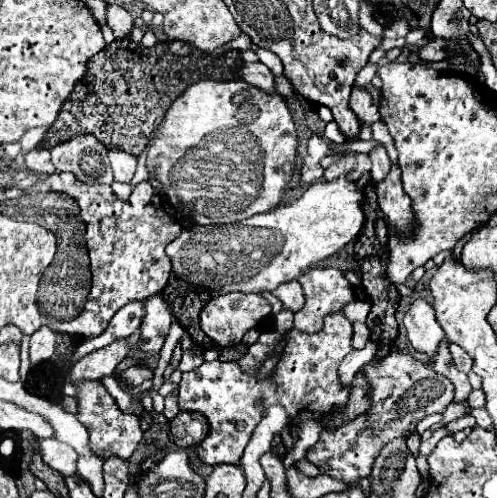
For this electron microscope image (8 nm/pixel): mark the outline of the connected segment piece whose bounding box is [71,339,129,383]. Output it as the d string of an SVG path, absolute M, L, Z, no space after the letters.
M117 339L111 345L93 351L85 357L81 357L79 361L73 363L71 369L71 383L75 381L83 381L83 379L93 379L99 381L107 375L113 375L113 371L117 369L117 365L127 357L129 353L129 345L125 339Z

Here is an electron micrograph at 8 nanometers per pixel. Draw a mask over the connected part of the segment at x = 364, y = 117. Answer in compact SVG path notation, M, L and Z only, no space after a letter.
M353 87L351 91L351 99L349 99L349 107L351 111L363 121L363 123L373 123L373 121L379 121L381 115L379 115L379 109L373 107L373 101L371 101L371 95L367 89L363 87Z

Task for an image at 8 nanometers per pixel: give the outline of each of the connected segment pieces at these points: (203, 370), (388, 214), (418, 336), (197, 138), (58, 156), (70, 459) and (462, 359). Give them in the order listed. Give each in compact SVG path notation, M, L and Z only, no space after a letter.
M335 311L325 317L325 325L319 333L309 335L297 329L285 333L275 347L281 349L281 355L269 357L255 375L243 373L237 363L223 361L205 361L201 367L183 373L179 383L179 407L199 411L209 421L209 435L197 447L199 459L211 467L219 463L239 463L253 429L263 417L257 403L263 407L281 403L293 421L299 419L299 413L303 417L307 407L325 409L327 423L333 413L349 401L349 389L341 387L337 367L341 359L353 351L351 335L349 319L341 311Z
M393 165L387 177L377 187L377 203L381 211L385 213L385 219L391 227L399 231L401 237L409 239L413 231L413 213L411 213L411 199L401 191L401 169L399 165Z
M415 299L413 305L409 307L409 311L405 313L403 325L407 329L407 337L409 337L411 345L417 351L423 351L433 359L433 355L437 351L437 343L441 343L441 339L445 339L445 333L441 331L439 323L433 315L433 307L423 299Z
M233 79L233 81L199 81L199 83L191 85L169 107L163 123L159 125L159 129L155 133L155 139L151 141L149 155L147 155L147 169L155 171L155 177L163 183L163 195L165 195L165 199L169 203L169 207L173 207L173 209L187 209L195 223L199 223L199 225L235 223L235 221L251 217L255 213L267 213L281 201L281 195L285 193L287 183L291 181L291 175L295 171L295 147L297 147L295 125L293 125L293 119L289 115L287 103L285 103L285 99L279 93L265 93L265 91L245 83L243 79Z
M91 133L77 135L51 149L55 171L71 171L85 183L113 183L107 149Z
M43 439L41 457L49 467L59 471L63 477L77 473L77 453L67 443L61 443L57 439Z
M451 343L451 355L453 355L453 363L457 369L461 369L463 373L469 373L471 371L471 365L473 365L473 359L469 357L467 351L463 351L459 345Z

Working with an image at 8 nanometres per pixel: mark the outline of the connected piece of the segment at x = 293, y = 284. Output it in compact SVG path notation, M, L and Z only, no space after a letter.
M289 281L285 285L279 285L277 289L271 291L281 303L285 309L291 309L293 313L297 313L303 305L305 305L305 299L303 299L303 287L299 285L299 281Z

